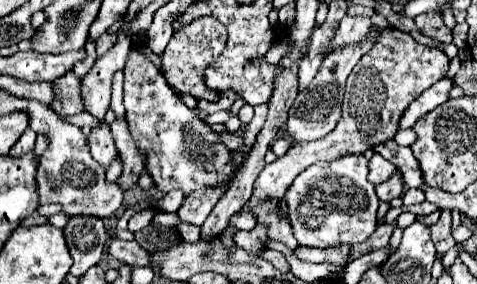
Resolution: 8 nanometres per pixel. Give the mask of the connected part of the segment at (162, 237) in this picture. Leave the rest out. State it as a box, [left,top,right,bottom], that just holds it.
[135,226,181,252]

